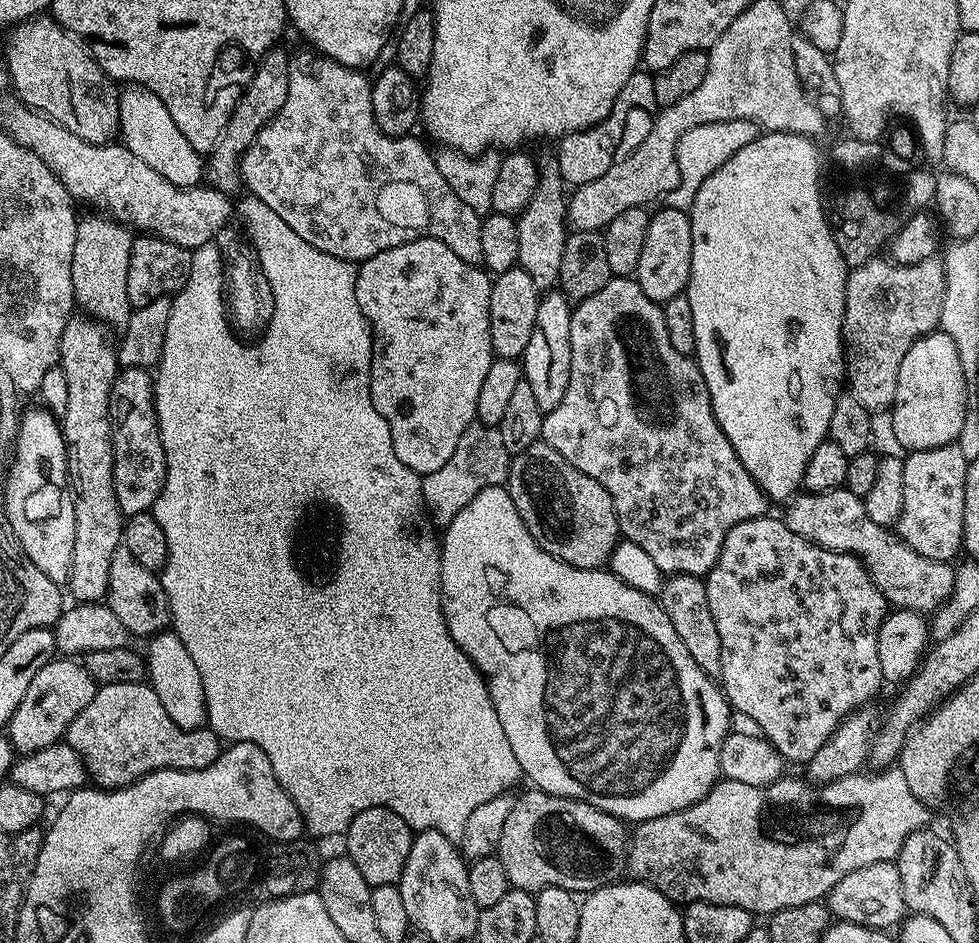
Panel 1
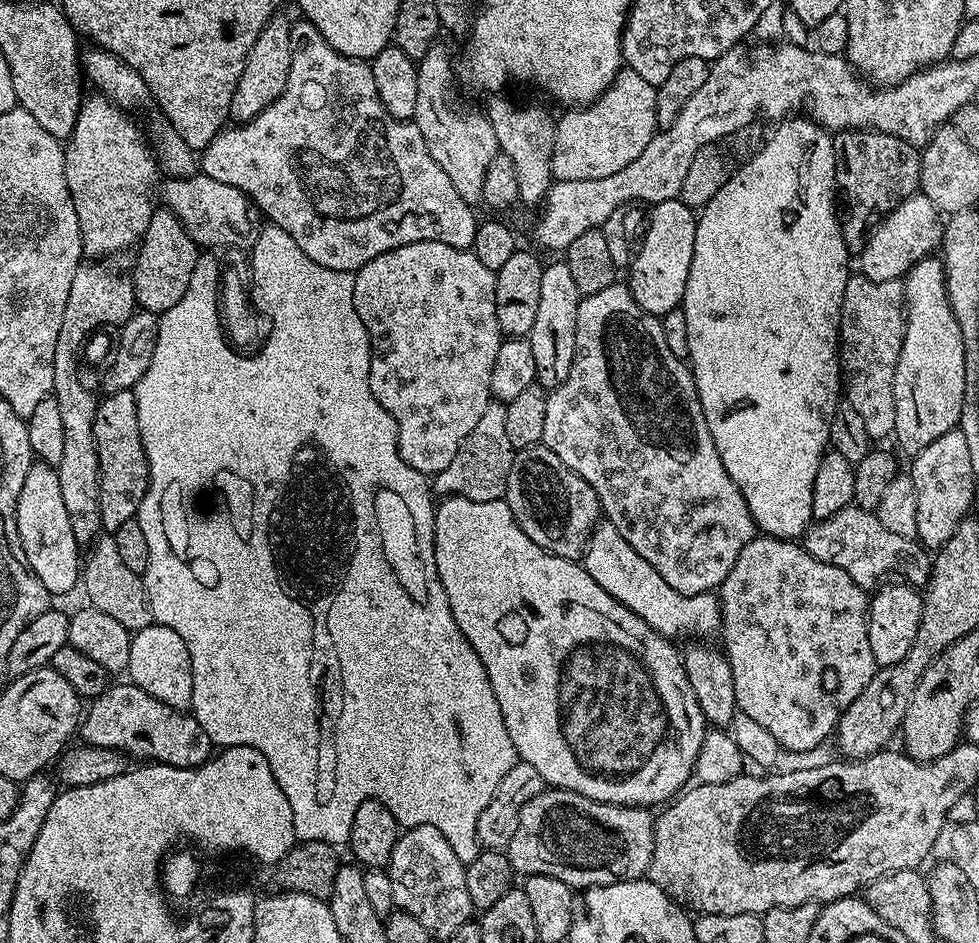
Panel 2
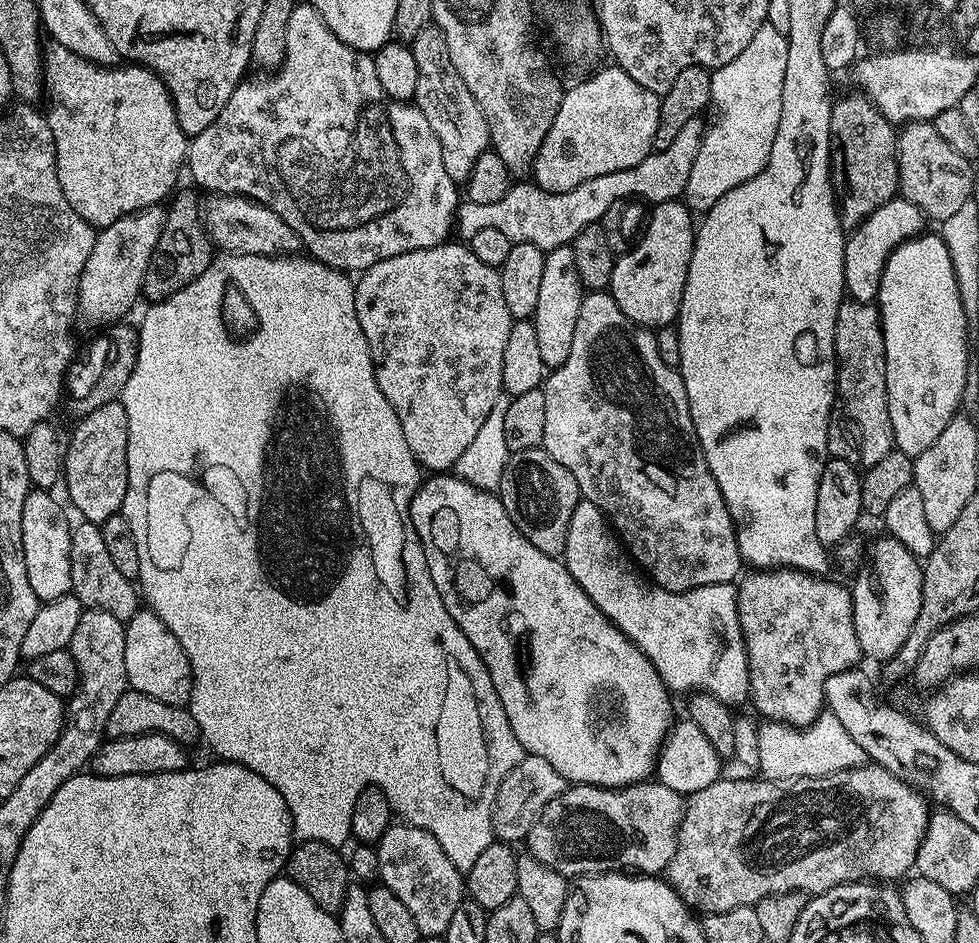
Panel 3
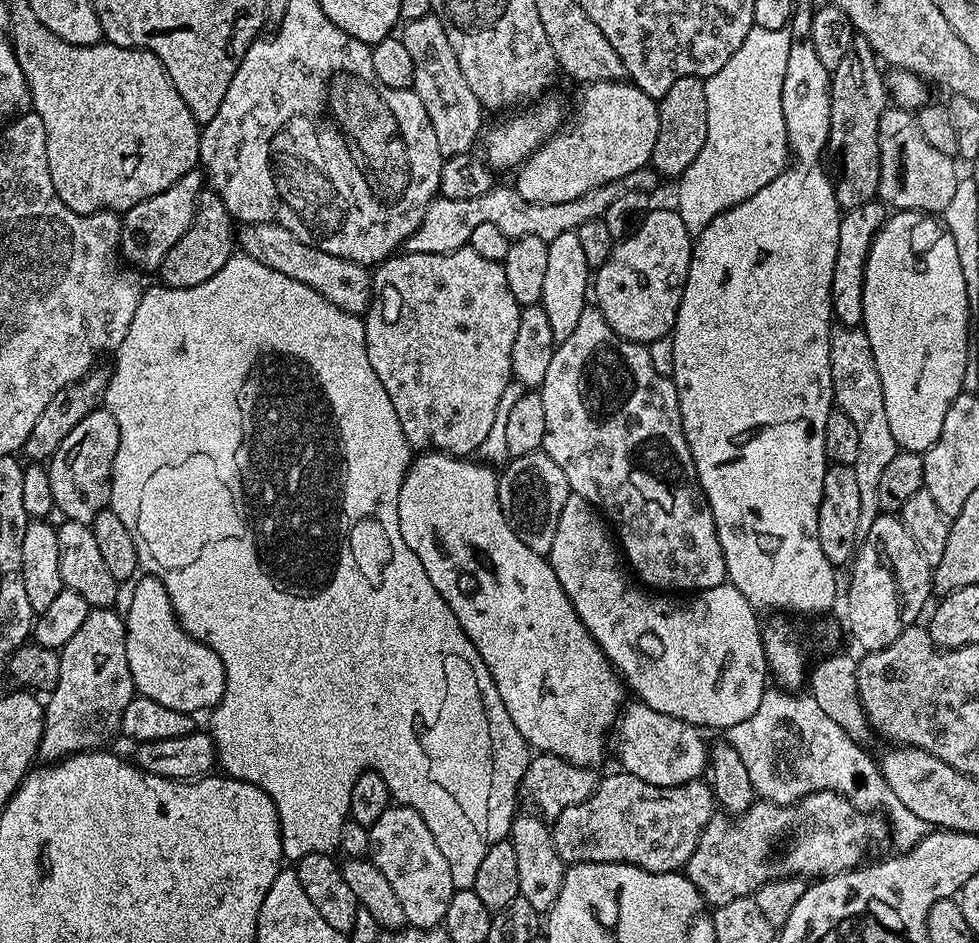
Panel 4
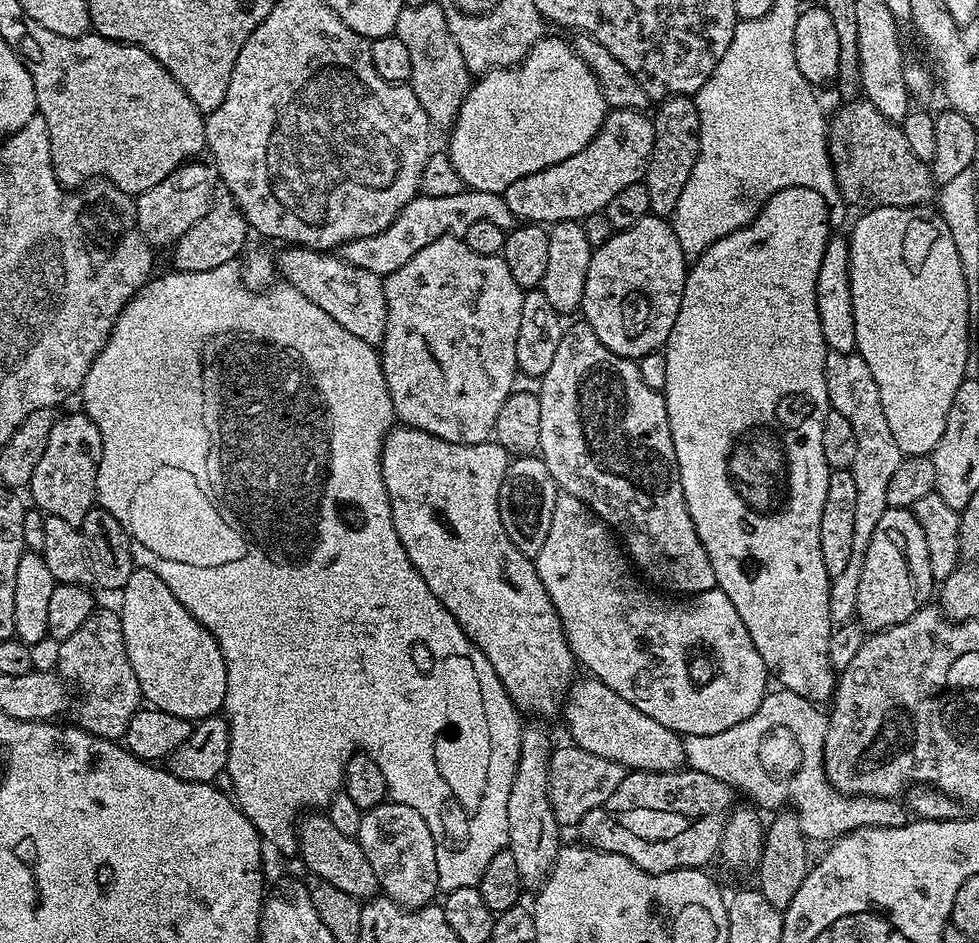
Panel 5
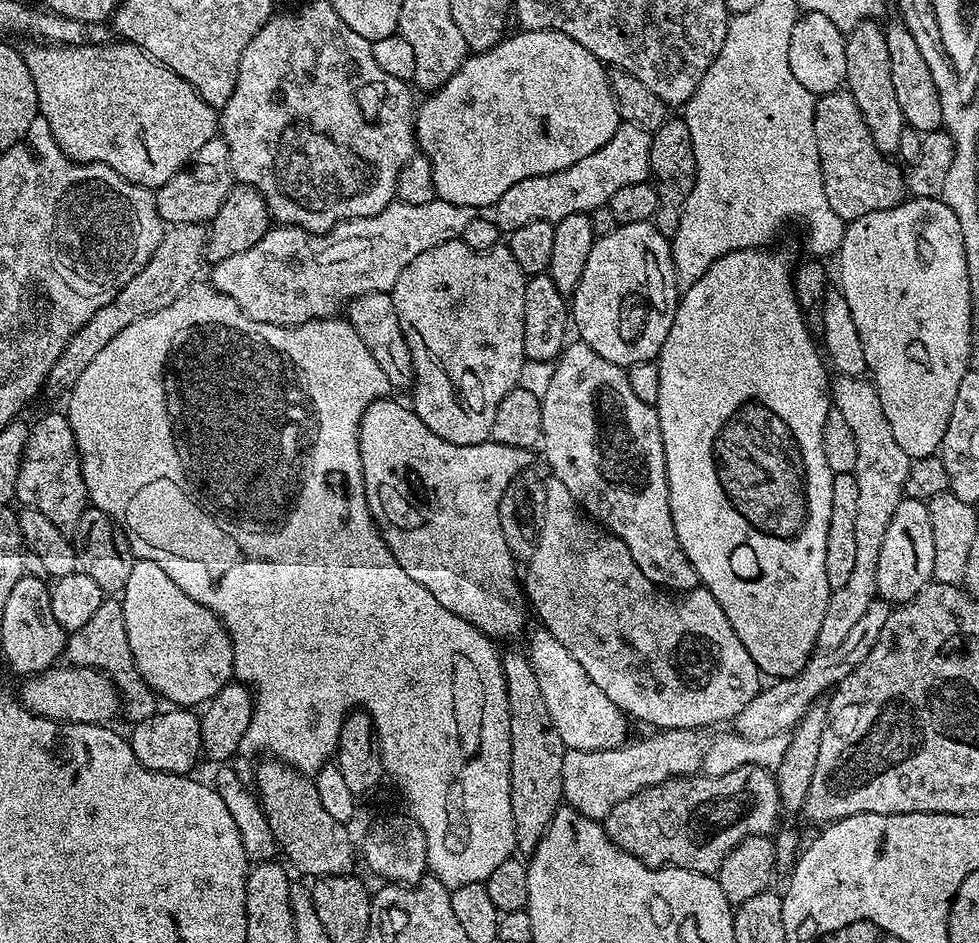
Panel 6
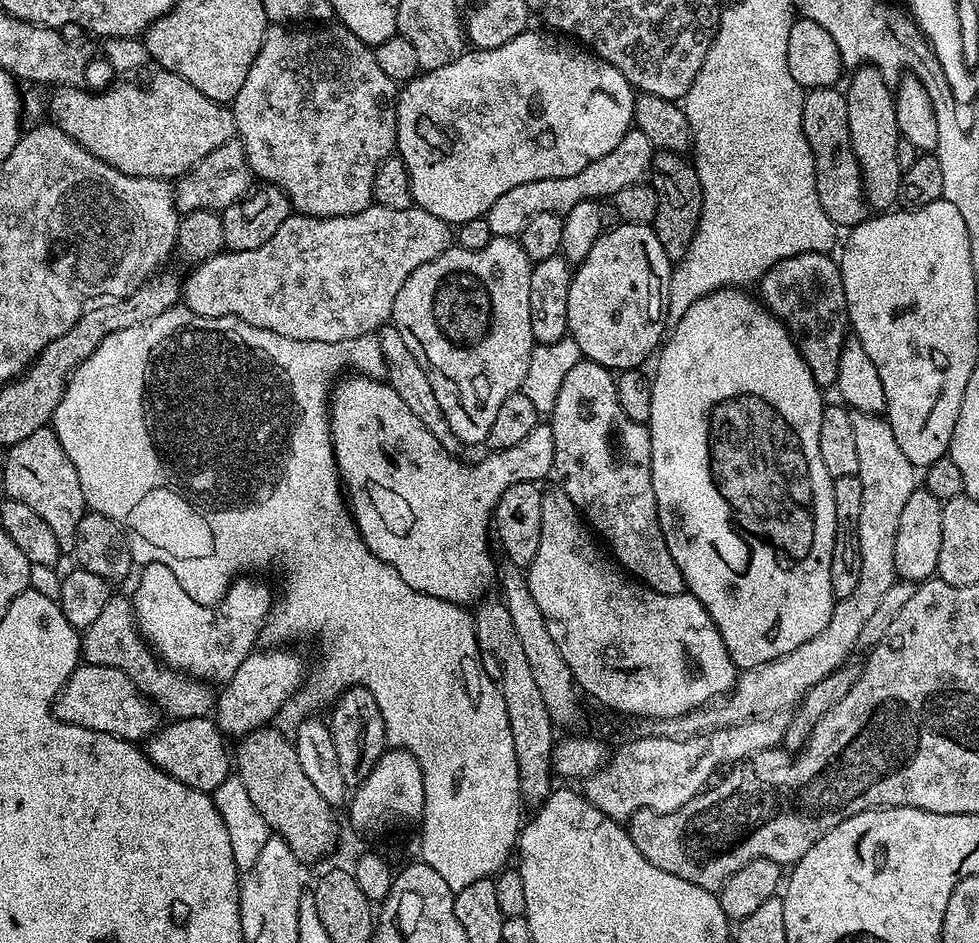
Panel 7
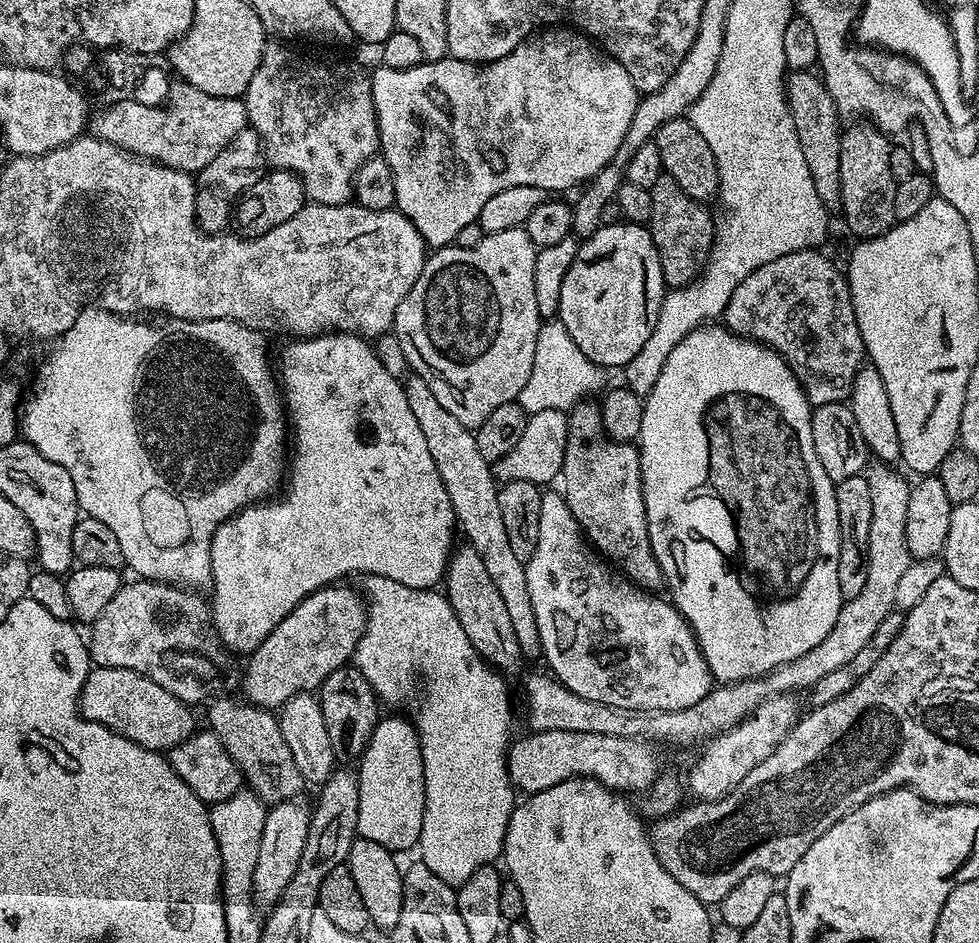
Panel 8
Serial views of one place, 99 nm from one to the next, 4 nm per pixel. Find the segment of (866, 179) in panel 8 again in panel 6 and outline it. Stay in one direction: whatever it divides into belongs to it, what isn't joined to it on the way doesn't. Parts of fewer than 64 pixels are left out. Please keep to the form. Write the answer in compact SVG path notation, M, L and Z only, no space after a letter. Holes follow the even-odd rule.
M875 19L864 20L853 32L847 33L846 46L846 90L858 102L862 118L874 138L874 146L885 154L898 153L898 138L906 127L902 109L894 94L890 72L890 53L887 50L885 29Z

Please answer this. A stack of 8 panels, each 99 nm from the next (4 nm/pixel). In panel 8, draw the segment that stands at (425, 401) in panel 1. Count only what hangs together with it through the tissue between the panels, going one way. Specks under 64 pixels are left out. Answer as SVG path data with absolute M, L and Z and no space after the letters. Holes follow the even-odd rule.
M523 226L489 232L474 249L445 246L433 251L425 259L422 274L418 274L418 282L410 286L410 294L406 294L406 298L402 298L398 306L394 333L396 332L396 340L400 343L401 354L408 359L407 367L412 367L411 371L424 379L426 386L434 390L434 398L438 398L438 402L442 402L442 406L446 406L446 410L450 410L450 414L454 414L454 418L462 422L462 426L475 430L479 424L486 422L486 418L490 418L493 410L498 410L498 406L519 401L522 386L526 386L526 378L530 378L530 366L534 366L534 346L538 346L538 330L542 323L538 314L538 301L534 299L534 262L537 251L534 242L530 242L530 234L526 234Z

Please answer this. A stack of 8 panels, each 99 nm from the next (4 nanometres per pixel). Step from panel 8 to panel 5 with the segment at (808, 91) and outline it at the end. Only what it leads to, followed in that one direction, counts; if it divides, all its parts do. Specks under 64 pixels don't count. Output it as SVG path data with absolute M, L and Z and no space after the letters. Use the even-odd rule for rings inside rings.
M852 98L837 110L831 113L830 123L828 125L828 156L832 160L832 170L836 174L836 184L840 187L840 193L844 199L845 205L856 207L856 210L867 210L870 208L915 208L924 206L929 203L928 200L932 196L932 188L934 189L934 181L932 178L931 167L925 161L918 158L918 154L914 154L914 150L910 150L910 142L906 142L906 134L903 127L895 120L888 120L882 114L878 114L878 110L866 99Z

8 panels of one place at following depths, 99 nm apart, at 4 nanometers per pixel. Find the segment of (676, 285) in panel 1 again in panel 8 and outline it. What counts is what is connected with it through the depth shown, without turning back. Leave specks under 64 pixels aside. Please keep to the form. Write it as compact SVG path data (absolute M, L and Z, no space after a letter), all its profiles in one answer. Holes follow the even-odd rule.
M627 222L618 225L606 225L581 243L570 270L566 270L566 278L562 278L558 319L562 322L562 326L566 326L570 338L574 338L574 346L578 346L578 350L582 350L582 354L586 358L590 358L590 362L601 364L606 370L612 370L612 368L620 370L630 362L630 358L634 358L634 354L638 354L638 350L642 350L642 346L646 346L646 338L650 338L650 330L654 330L654 322L658 322L658 310L664 301L665 291L666 285L662 278L662 262L658 262L658 250L654 246L647 227L643 224L630 224Z

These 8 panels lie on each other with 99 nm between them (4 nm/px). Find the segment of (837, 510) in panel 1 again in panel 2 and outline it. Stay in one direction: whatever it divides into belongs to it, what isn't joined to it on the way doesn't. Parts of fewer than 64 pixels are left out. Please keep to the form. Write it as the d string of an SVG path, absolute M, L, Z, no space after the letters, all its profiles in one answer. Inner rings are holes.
M855 506L838 510L825 520L817 520L802 537L802 547L818 562L826 562L838 566L838 570L846 570L854 582L865 590L872 590L889 578L911 584L927 585L932 575L932 560L929 553L913 538L901 538L891 530L886 530L882 522L878 522L875 512L867 512Z

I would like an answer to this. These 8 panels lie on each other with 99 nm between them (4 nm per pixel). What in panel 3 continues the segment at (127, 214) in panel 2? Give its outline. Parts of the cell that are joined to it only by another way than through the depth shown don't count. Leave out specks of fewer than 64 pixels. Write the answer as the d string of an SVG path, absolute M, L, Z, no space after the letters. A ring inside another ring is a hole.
M52 42L49 45L44 48L44 87L46 101L48 100L49 104L49 108L46 108L46 115L50 134L54 134L56 143L58 186L62 190L62 194L66 194L66 202L70 202L74 214L78 214L78 218L82 218L87 224L91 224L93 228L99 230L118 222L118 218L131 212L163 205L173 195L174 189L177 187L175 184L180 180L180 172L182 176L185 171L190 137L182 130L182 126L178 126L178 114L174 110L172 93L168 91L168 87L164 85L160 75L143 66L101 66L86 58L78 58L78 54L66 50L61 44Z

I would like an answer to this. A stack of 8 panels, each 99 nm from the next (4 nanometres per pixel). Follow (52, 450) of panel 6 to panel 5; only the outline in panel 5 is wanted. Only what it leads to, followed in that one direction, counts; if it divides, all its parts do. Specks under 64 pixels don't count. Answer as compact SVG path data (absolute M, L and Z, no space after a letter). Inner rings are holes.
M76 410L61 420L59 417L50 430L50 438L46 438L46 450L42 450L42 458L38 461L38 466L34 466L32 480L27 486L27 491L32 492L31 503L47 515L63 518L66 522L79 526L89 510L97 503L96 479L101 458L102 434L89 416L84 415L83 411Z

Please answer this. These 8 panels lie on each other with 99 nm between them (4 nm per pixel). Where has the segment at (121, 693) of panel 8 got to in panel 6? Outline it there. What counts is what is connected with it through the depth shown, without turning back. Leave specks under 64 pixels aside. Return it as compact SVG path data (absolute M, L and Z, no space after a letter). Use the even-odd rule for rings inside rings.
M65 663L64 668L53 666L44 672L38 672L27 677L28 680L21 688L18 688L20 703L26 710L33 712L35 716L41 716L46 720L57 720L59 724L98 724L111 725L115 716L122 712L120 692L114 686L114 682L106 674L102 674L93 668L83 668L77 664Z

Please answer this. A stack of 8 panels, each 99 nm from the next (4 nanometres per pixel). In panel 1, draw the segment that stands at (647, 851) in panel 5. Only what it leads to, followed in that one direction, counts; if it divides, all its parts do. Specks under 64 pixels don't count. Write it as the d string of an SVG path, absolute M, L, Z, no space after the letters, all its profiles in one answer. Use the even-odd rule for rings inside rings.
M531 791L513 803L510 814L506 814L506 826L502 826L498 855L511 887L535 894L546 886L562 886L573 894L587 894L596 888L615 884L623 877L620 875L625 875L630 839L625 821L614 814L606 814L606 810L598 810L598 806L590 806L585 800Z

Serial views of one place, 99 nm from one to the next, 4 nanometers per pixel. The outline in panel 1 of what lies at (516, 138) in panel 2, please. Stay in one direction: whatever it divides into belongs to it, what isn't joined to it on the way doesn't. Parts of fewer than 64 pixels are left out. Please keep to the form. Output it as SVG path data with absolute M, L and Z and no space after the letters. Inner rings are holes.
M555 163L539 169L536 178L536 189L519 216L515 217L518 226L518 266L534 278L534 286L538 290L548 290L559 281L562 266L562 250L566 246L566 238L570 231L566 223L566 185Z

